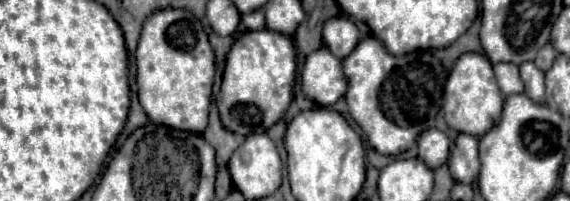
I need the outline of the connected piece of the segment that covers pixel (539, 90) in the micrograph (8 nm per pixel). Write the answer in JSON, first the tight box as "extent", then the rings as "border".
{"extent":[520,62,544,104],"border":[[[522,62],[520,64],[520,74],[522,74],[522,82],[526,86],[524,94],[532,102],[542,104],[544,102],[544,72],[538,70],[534,62]]]}

